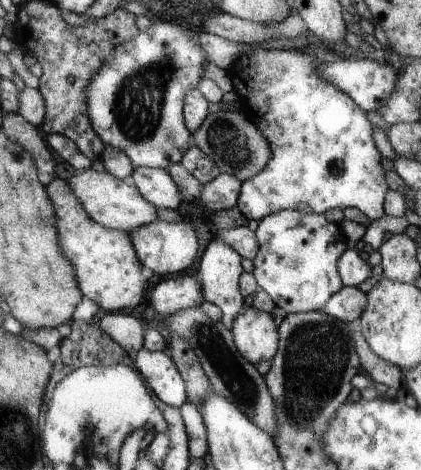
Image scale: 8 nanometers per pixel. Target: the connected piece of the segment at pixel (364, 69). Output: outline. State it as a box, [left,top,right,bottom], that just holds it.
[324,58,399,111]

